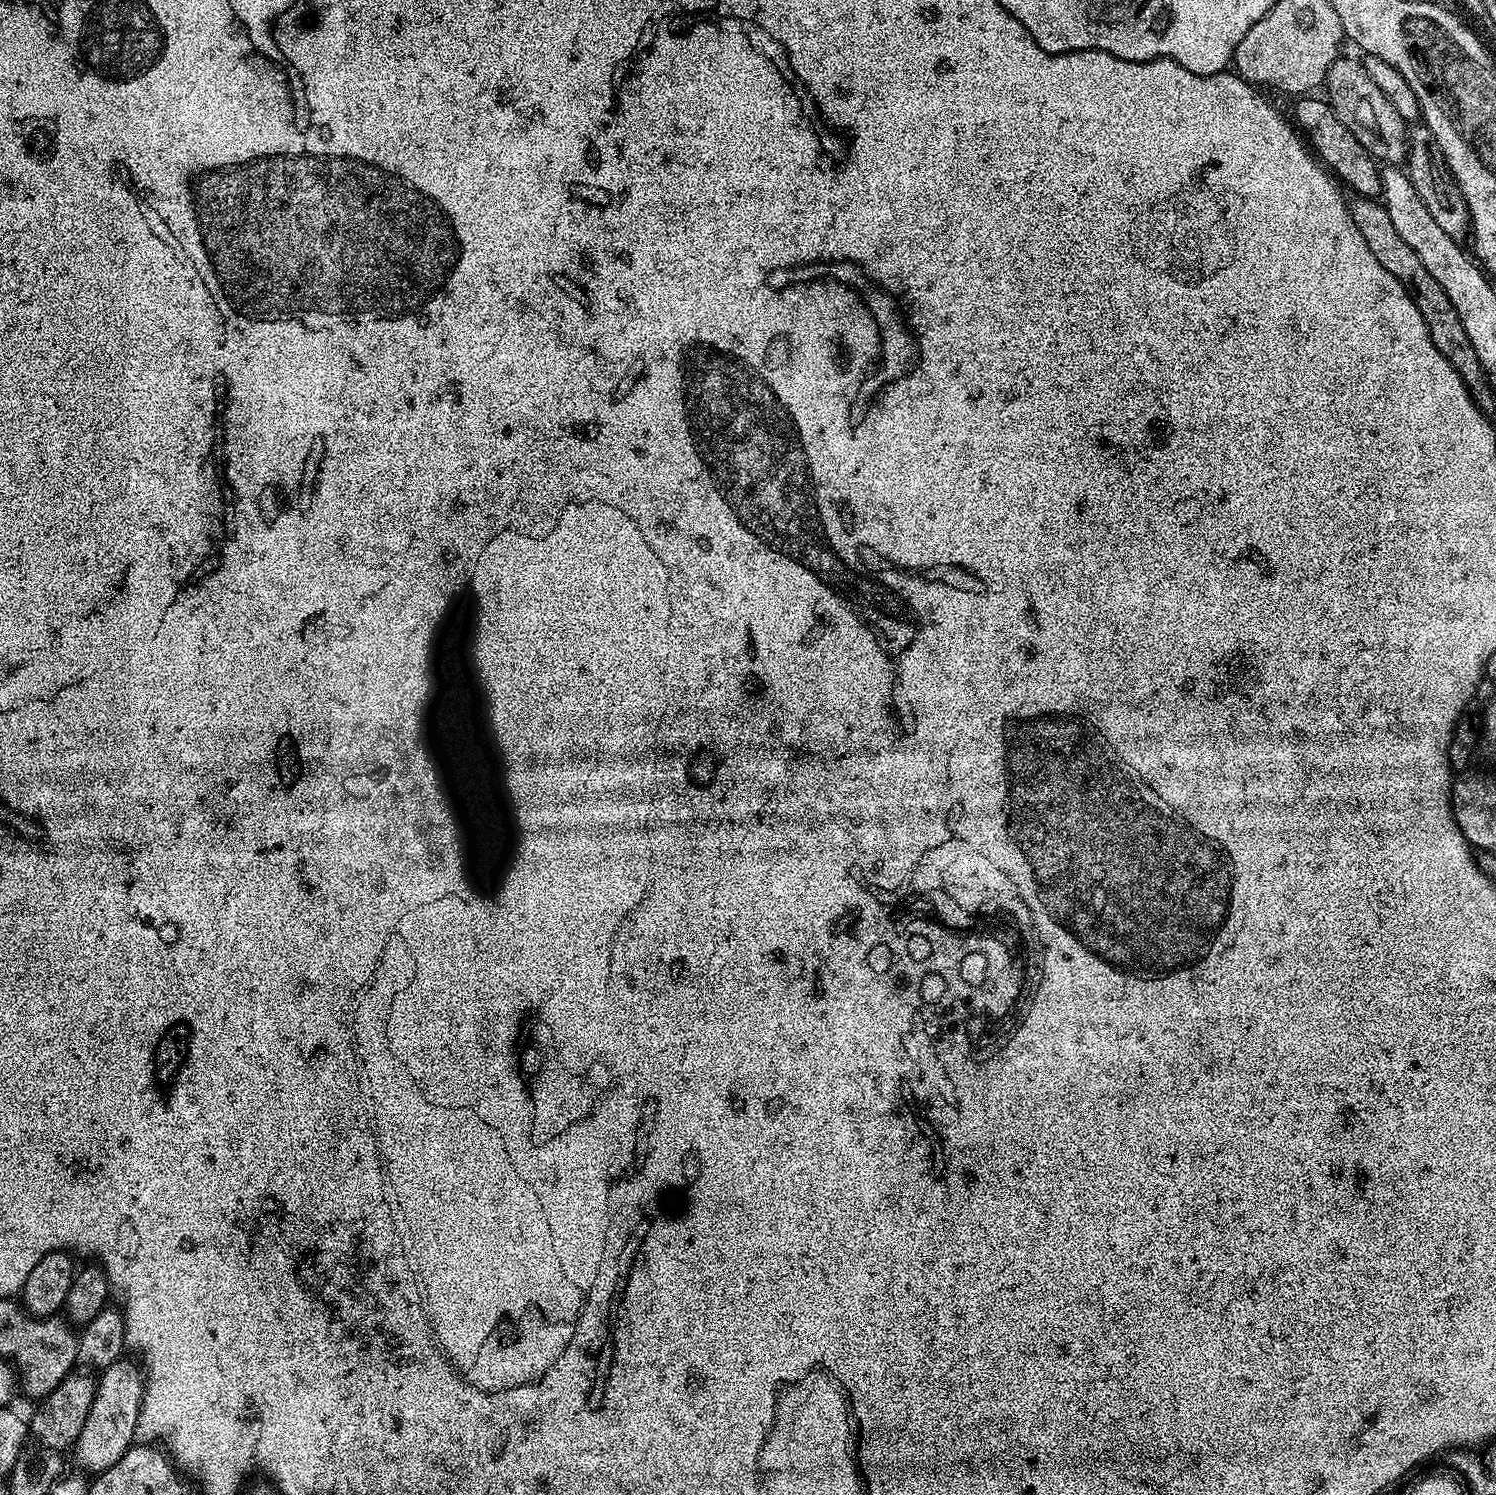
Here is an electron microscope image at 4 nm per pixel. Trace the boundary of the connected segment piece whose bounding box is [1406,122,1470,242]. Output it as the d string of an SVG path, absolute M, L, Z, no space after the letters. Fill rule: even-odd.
M1416 122L1406 132L1406 171L1414 190L1418 190L1418 198L1422 198L1422 206L1434 218L1434 222L1443 230L1460 242L1469 235L1470 217L1468 207L1456 185L1456 179L1450 174L1446 160L1434 134L1422 122Z

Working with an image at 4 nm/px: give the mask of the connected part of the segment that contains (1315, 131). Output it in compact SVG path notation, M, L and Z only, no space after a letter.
M1308 94L1297 99L1295 104L1295 127L1302 133L1307 147L1315 153L1325 169L1336 177L1345 189L1353 188L1357 197L1379 197L1380 168L1377 161L1373 160L1372 155L1362 146L1362 142L1358 142L1358 138L1354 138L1354 134L1350 134L1350 130L1346 130L1346 126L1342 122L1338 122L1327 99L1320 97L1319 100L1316 94Z

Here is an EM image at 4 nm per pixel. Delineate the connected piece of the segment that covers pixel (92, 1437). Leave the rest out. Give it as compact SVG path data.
M128 1359L115 1360L109 1368L99 1373L94 1406L90 1406L90 1414L82 1425L82 1434L78 1434L74 1445L76 1460L85 1468L85 1473L99 1474L110 1470L110 1466L114 1466L114 1462L118 1462L118 1458L122 1458L122 1454L126 1454L136 1440L146 1377L143 1367L137 1361L135 1364Z

